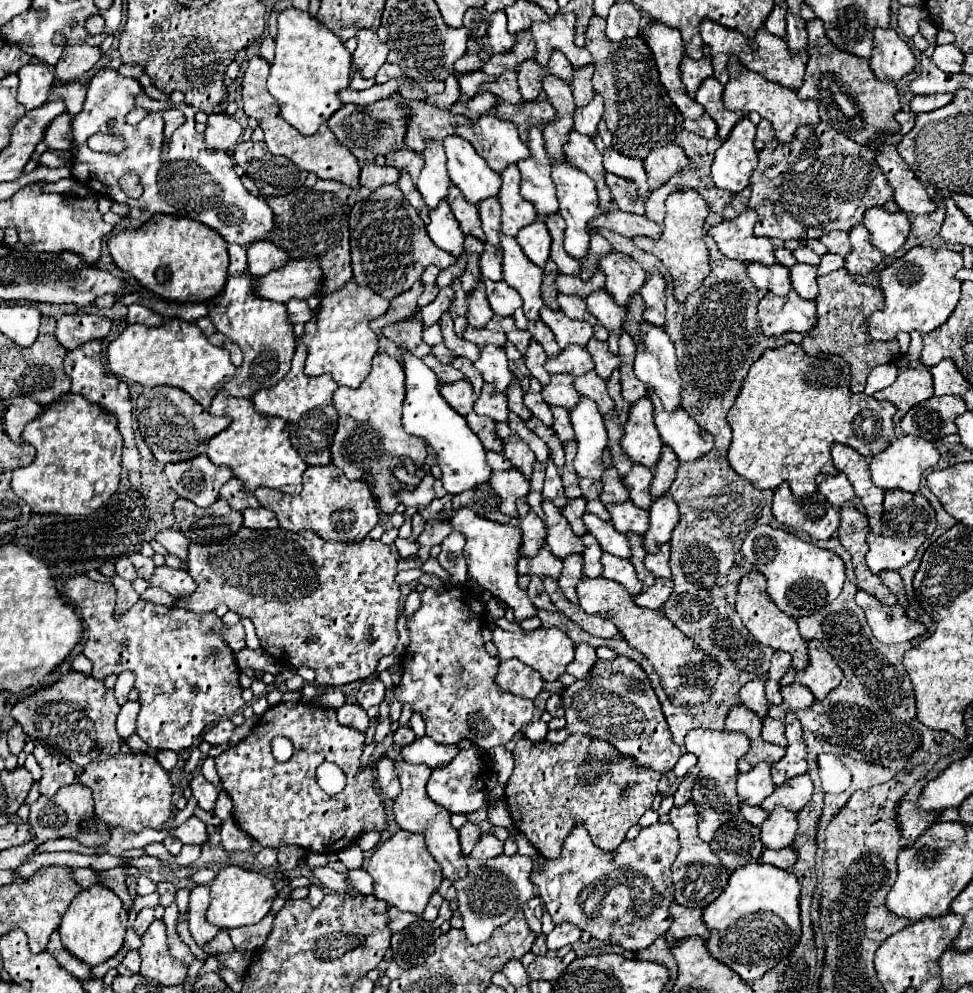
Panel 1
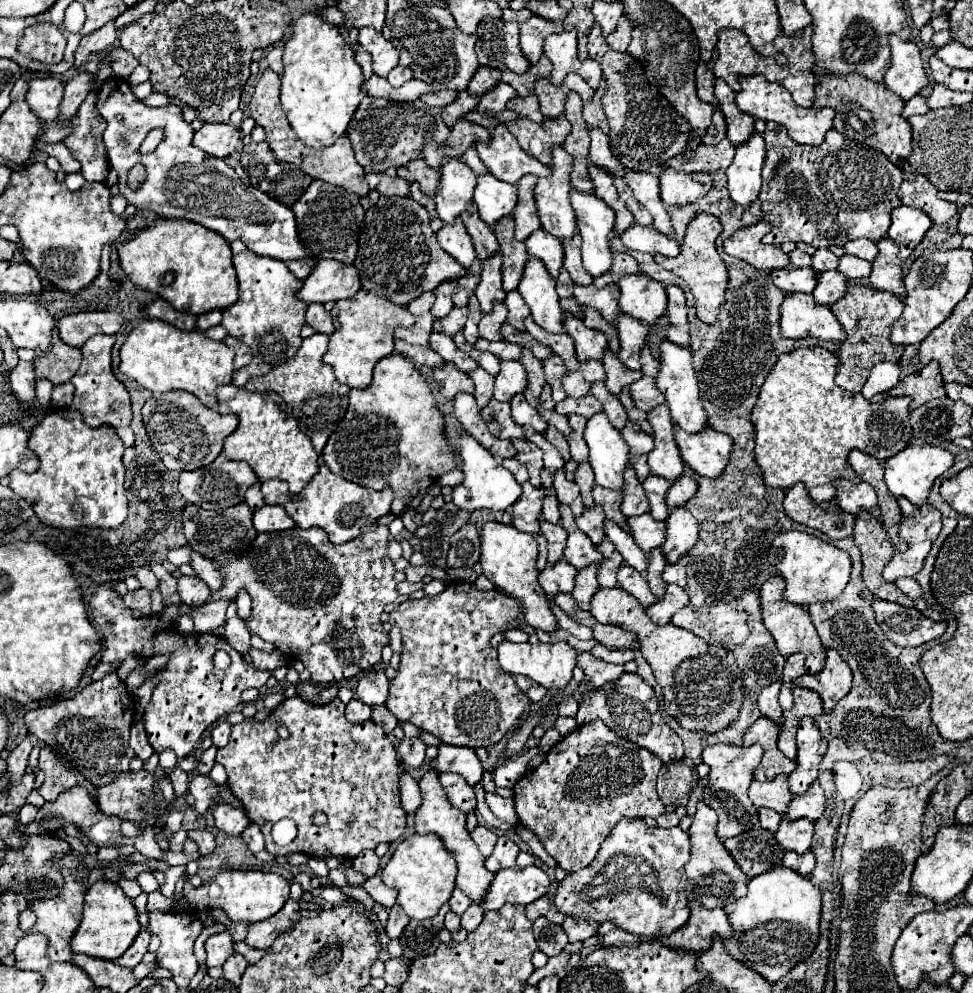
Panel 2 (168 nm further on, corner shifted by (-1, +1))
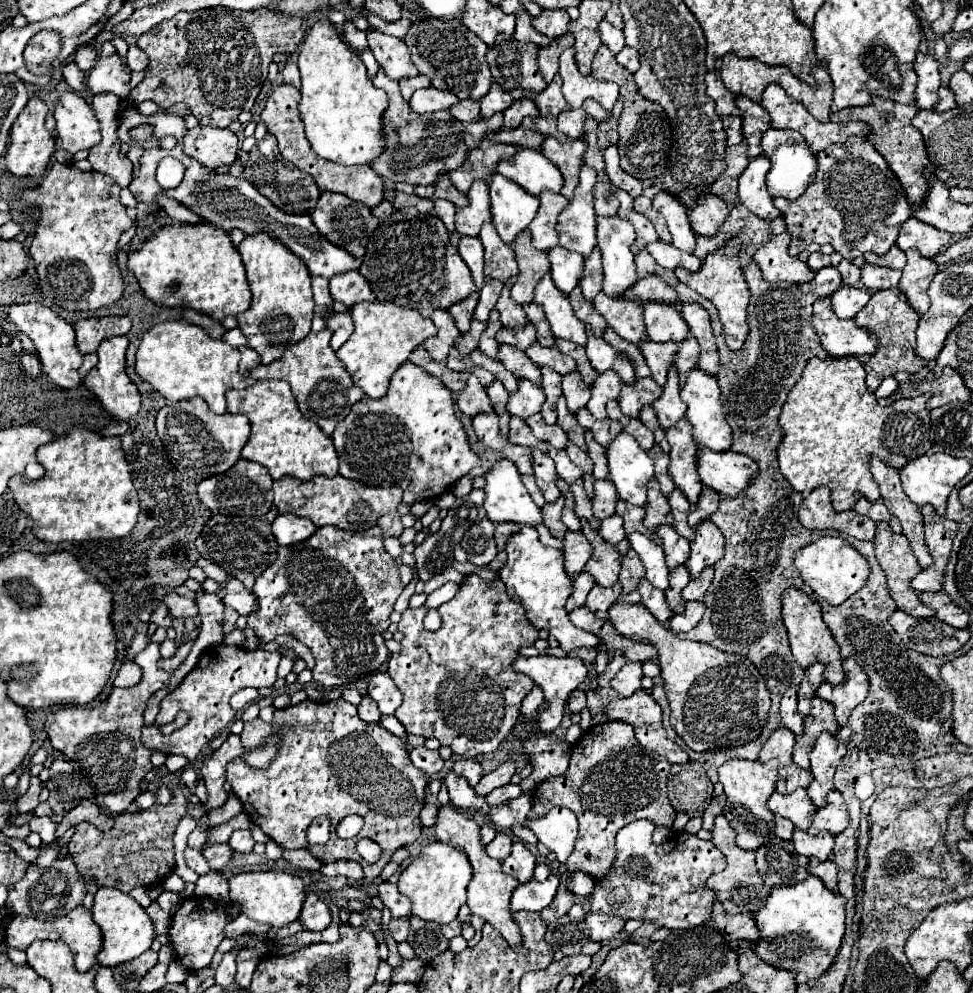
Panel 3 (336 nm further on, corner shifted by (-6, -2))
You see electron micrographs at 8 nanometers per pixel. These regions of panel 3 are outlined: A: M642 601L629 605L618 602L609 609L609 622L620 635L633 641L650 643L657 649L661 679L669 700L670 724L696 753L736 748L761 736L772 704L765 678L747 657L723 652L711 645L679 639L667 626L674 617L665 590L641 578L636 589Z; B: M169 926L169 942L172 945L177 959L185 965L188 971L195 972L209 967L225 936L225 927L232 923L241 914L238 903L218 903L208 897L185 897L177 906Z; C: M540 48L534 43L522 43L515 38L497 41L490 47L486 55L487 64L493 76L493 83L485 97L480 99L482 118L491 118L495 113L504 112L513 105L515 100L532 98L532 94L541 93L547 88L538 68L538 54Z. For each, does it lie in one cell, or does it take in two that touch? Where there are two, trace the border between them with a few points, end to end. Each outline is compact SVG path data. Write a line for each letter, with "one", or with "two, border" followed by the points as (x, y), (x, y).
A: two, border (640, 603), (653, 615), (666, 625)
B: one
C: two, border (493, 82), (496, 82), (516, 99)

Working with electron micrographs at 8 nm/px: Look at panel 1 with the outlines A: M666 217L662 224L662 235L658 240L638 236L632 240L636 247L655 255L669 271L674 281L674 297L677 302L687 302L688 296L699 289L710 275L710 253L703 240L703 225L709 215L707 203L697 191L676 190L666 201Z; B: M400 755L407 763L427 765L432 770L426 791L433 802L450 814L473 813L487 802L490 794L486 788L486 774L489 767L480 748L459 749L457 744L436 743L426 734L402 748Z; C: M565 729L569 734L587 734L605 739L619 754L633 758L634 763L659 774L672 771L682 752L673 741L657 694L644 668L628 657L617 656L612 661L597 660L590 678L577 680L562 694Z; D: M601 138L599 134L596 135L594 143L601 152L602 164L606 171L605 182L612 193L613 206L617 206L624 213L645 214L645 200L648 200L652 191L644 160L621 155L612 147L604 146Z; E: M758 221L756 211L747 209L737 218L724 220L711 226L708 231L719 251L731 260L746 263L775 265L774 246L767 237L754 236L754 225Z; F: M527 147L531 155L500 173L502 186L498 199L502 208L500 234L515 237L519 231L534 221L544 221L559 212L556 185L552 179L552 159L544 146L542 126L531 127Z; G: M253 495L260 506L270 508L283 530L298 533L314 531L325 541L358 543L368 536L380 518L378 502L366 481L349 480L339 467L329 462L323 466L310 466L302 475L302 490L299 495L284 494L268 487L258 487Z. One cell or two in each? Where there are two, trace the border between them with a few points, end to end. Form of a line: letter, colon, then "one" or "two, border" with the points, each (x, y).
A: one
B: two, border (460, 749), (446, 765), (432, 770)
C: one
D: two, border (606, 173), (610, 172), (622, 178), (627, 178), (636, 187), (638, 195), (644, 201)
E: one
F: two, border (516, 165), (520, 175), (519, 193), (534, 207), (538, 219)
G: one

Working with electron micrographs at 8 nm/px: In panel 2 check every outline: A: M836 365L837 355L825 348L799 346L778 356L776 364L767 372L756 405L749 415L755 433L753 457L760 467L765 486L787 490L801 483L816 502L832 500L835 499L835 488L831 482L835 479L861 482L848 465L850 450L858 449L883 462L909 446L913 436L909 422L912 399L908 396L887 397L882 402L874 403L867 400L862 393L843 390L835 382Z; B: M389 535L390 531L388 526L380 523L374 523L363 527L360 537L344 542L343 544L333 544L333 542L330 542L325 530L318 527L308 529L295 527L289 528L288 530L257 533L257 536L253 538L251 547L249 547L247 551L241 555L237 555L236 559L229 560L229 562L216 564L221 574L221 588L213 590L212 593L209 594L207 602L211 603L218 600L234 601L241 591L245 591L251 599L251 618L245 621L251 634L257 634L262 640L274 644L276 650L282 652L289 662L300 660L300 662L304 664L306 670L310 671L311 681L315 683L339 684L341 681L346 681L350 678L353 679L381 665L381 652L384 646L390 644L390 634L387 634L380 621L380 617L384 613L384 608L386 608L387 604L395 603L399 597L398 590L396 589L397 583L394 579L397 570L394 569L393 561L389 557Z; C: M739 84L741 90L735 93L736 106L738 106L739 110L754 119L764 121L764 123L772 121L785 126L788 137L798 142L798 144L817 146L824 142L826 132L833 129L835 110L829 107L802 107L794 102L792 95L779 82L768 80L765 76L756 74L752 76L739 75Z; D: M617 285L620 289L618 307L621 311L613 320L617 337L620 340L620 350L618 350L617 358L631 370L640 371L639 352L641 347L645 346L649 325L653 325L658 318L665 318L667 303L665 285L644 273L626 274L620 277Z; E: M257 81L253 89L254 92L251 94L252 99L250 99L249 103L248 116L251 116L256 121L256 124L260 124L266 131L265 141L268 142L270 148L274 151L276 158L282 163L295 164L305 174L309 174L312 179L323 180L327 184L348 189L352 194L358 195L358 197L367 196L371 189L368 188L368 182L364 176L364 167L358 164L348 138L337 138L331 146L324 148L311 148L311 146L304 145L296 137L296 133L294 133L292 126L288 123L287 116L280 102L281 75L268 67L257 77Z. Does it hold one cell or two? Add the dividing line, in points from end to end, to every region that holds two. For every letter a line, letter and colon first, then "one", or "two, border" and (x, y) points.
A: one
B: one
C: one
D: two, border (621, 312), (628, 313), (648, 325)
E: one

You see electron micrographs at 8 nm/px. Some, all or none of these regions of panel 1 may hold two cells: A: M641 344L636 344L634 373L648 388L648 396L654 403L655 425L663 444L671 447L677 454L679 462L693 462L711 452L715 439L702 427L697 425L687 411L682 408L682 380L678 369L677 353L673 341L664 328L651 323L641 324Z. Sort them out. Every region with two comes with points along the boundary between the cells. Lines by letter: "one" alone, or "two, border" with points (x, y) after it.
A: two, border (648, 390), (650, 389), (654, 393), (665, 410), (673, 411), (682, 408)

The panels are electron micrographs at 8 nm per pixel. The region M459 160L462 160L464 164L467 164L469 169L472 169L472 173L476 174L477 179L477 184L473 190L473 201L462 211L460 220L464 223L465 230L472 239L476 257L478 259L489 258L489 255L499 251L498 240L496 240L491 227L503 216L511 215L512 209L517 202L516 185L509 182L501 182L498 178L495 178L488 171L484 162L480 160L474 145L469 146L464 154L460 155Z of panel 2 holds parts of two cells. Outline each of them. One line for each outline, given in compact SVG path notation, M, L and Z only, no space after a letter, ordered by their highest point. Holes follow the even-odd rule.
M474 145L469 146L464 154L460 155L459 160L476 174L477 184L473 190L473 201L485 224L492 227L503 216L511 215L517 202L516 185L495 178L480 160Z
M471 201L462 211L460 220L464 223L465 230L472 239L478 259L489 258L489 255L499 251L498 240L496 240L493 229L480 218L474 201Z

